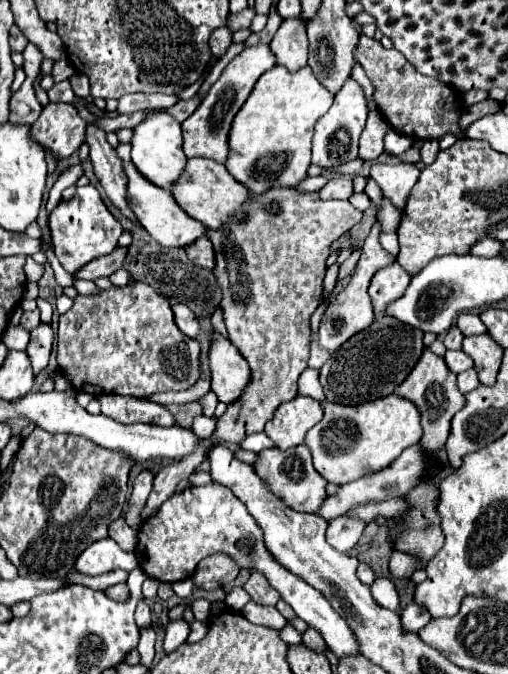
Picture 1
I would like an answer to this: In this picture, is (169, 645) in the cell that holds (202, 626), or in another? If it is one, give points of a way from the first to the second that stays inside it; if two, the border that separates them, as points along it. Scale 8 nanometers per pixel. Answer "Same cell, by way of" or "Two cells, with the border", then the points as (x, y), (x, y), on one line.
Two cells, with the border (185, 644), (190, 634), (191, 622)

